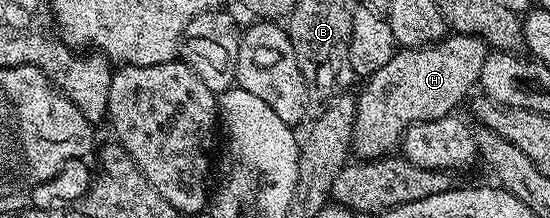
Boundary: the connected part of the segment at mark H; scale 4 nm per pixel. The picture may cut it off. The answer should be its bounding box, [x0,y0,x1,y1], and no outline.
[352,34,490,160]

